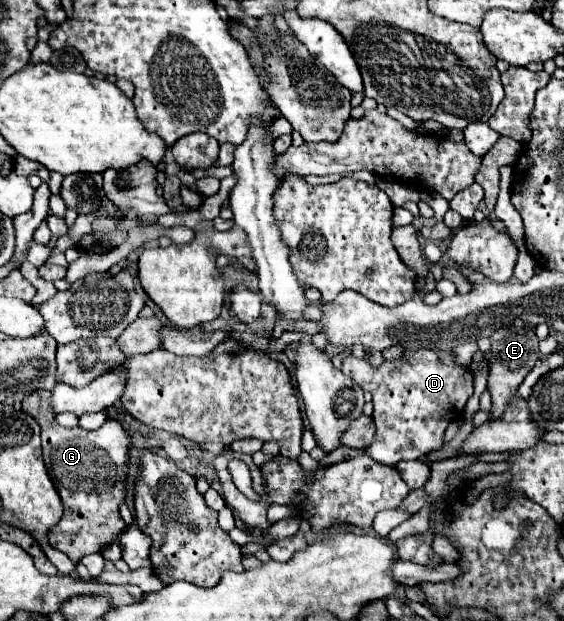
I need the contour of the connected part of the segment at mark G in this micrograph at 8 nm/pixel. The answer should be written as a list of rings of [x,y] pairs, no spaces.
[[[38,389],[24,397],[22,409],[32,415],[42,429],[42,457],[50,479],[64,503],[64,517],[48,533],[54,549],[66,553],[72,561],[106,549],[126,527],[120,517],[120,503],[126,499],[126,477],[130,461],[130,435],[116,419],[106,419],[100,429],[66,429],[56,423],[50,391]]]

